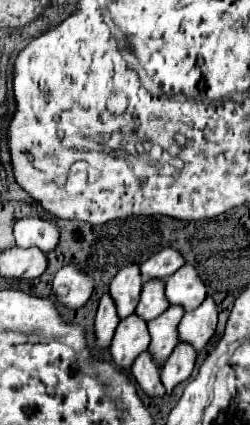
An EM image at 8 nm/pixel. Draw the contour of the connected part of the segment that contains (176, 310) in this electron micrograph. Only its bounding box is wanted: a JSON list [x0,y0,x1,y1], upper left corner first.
[148,304,184,362]

